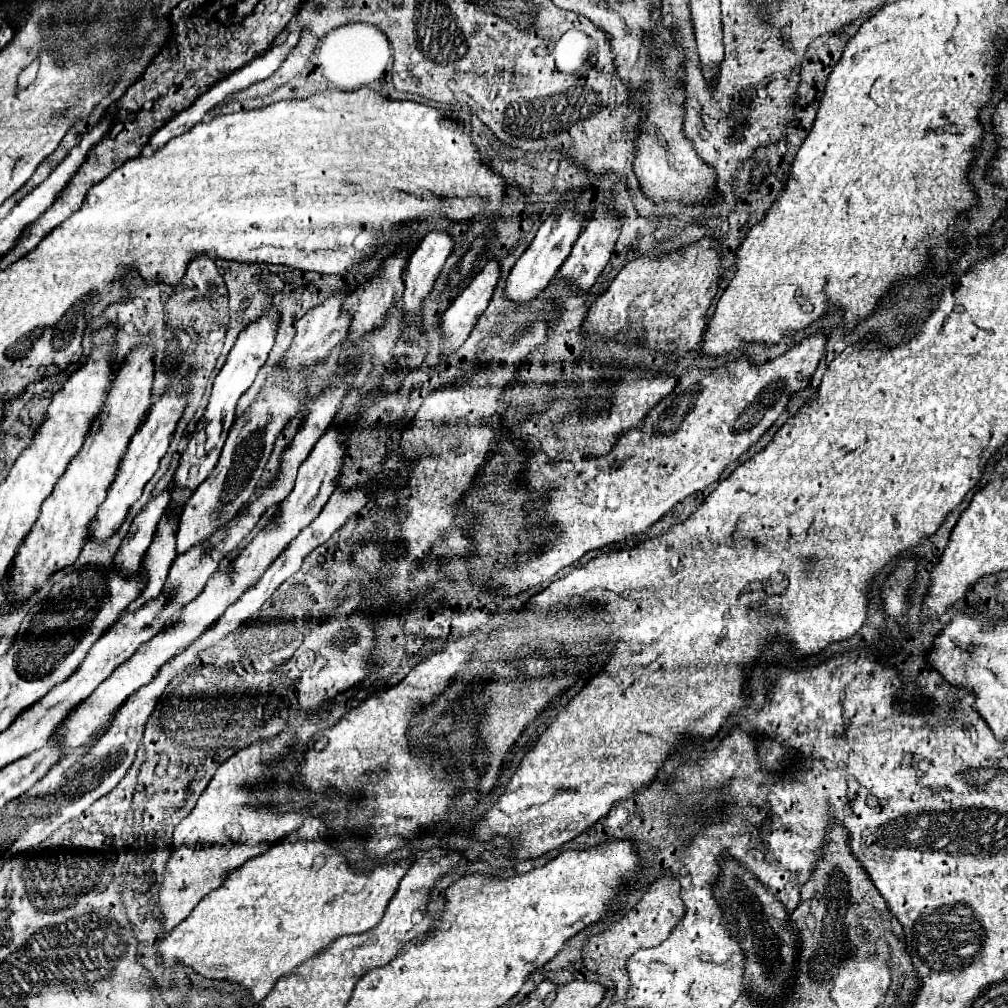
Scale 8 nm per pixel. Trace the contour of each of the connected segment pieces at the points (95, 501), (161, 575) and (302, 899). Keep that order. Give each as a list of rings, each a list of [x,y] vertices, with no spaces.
[[[147,345],[135,347],[121,365],[115,381],[111,383],[107,405],[103,405],[99,421],[95,421],[95,425],[91,427],[83,449],[77,453],[77,457],[73,457],[47,501],[43,501],[39,519],[35,521],[29,535],[23,539],[19,553],[15,555],[13,567],[9,569],[13,601],[29,599],[35,589],[43,585],[51,575],[77,561],[87,541],[89,523],[103,503],[107,485],[111,485],[111,477],[115,477],[115,465],[119,465],[119,457],[123,457],[123,449],[127,449],[131,433],[135,433],[139,421],[143,421],[143,413],[147,413],[147,409],[151,407],[153,375],[155,367],[151,349]]]
[[[171,503],[165,509],[163,517],[159,519],[153,543],[149,545],[149,549],[141,561],[141,569],[139,569],[139,575],[143,579],[147,579],[145,589],[139,595],[139,599],[135,599],[123,613],[137,611],[149,599],[155,599],[163,591],[165,579],[167,579],[171,563],[175,559],[175,533],[179,527],[179,517],[181,517],[181,505]]]
[[[305,823],[297,833],[255,857],[255,861],[249,861],[243,869],[235,869],[235,873],[227,877],[227,885],[211,891],[185,921],[161,939],[157,953],[163,959],[163,967],[173,969],[175,965],[185,965],[201,977],[239,983],[251,993],[251,1003],[259,1003],[283,975],[293,973],[301,963],[323,953],[337,937],[373,929],[407,873],[409,861],[375,867],[369,875],[355,875],[337,849],[327,841],[317,841],[317,831],[313,831],[313,827],[325,831],[321,823]]]

